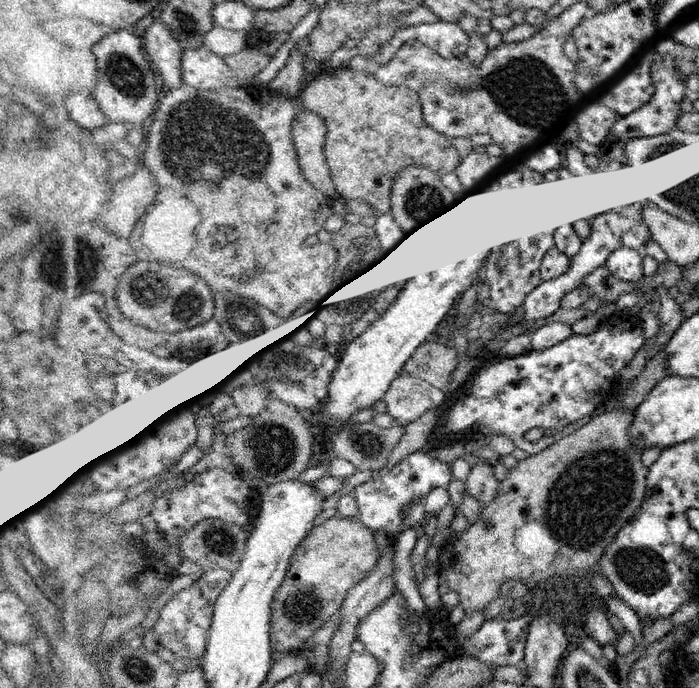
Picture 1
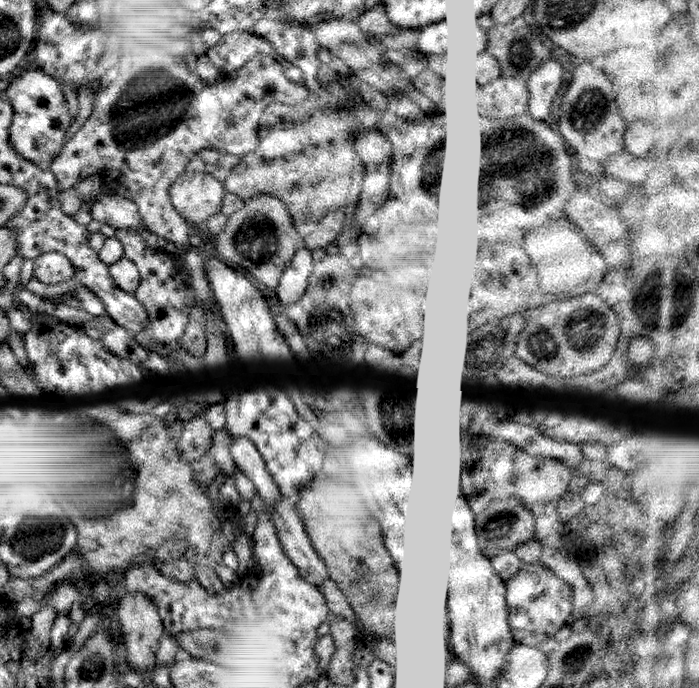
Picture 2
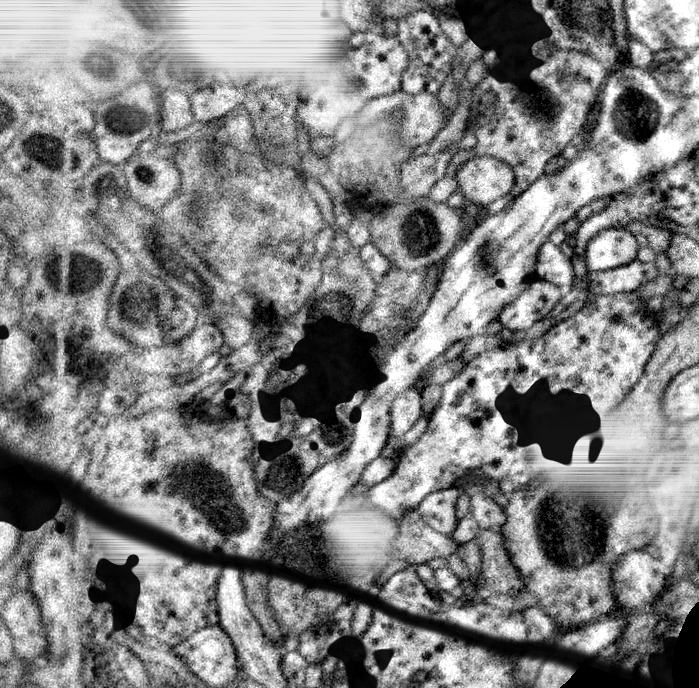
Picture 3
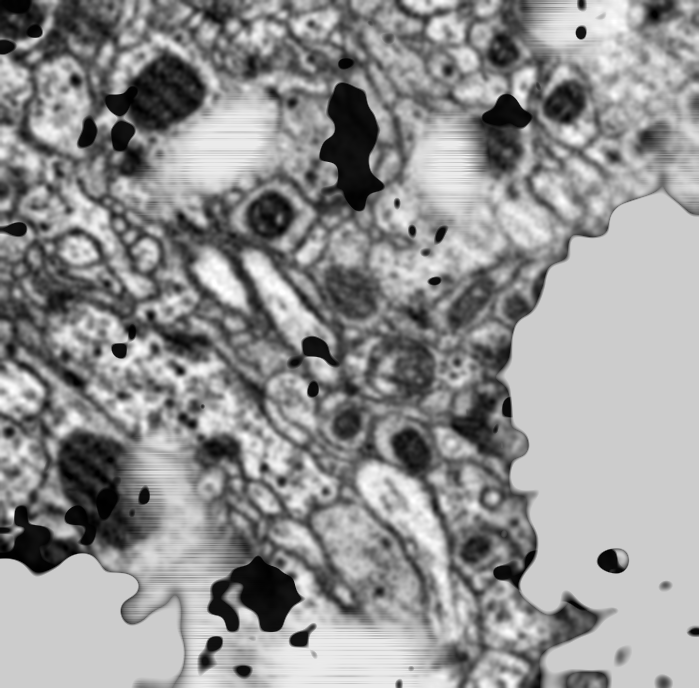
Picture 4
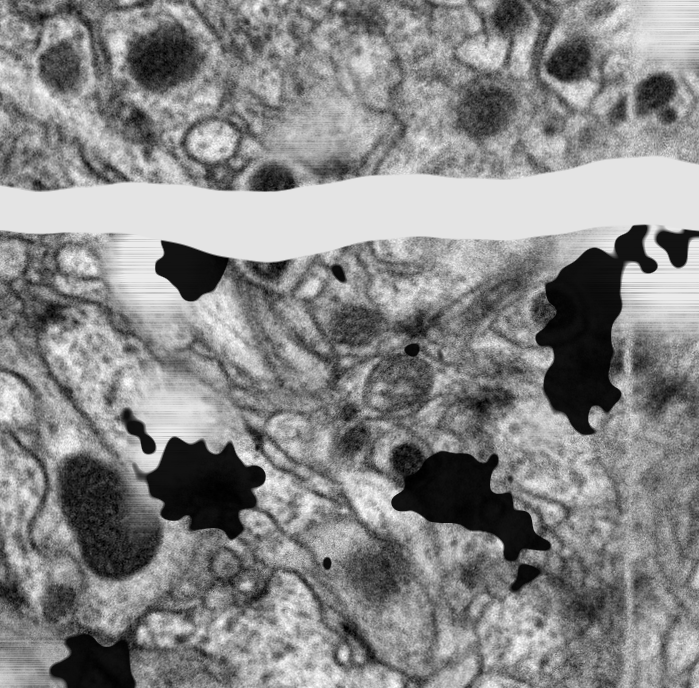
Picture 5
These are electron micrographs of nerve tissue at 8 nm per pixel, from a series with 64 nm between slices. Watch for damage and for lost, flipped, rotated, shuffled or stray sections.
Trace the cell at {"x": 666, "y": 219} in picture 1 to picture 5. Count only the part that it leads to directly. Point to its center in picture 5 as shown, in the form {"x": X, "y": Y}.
{"x": 7, "y": 261}

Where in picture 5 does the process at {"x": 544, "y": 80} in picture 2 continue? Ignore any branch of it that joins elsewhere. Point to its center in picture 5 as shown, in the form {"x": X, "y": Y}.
{"x": 518, "y": 62}

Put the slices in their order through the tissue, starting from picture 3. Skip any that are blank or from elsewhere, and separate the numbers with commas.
3, 5, 4, 2, 1

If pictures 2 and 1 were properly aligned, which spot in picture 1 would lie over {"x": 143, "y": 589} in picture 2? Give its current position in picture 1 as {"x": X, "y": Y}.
{"x": 541, "y": 621}

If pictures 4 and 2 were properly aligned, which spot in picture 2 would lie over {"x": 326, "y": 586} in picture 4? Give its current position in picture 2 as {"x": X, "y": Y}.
{"x": 306, "y": 573}

